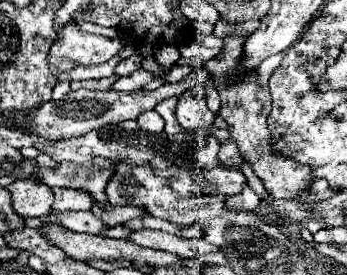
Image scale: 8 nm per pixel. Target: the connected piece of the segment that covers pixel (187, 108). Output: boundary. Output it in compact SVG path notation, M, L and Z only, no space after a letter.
M184 95L176 107L176 119L188 131L208 131L216 115L208 109L206 99Z

